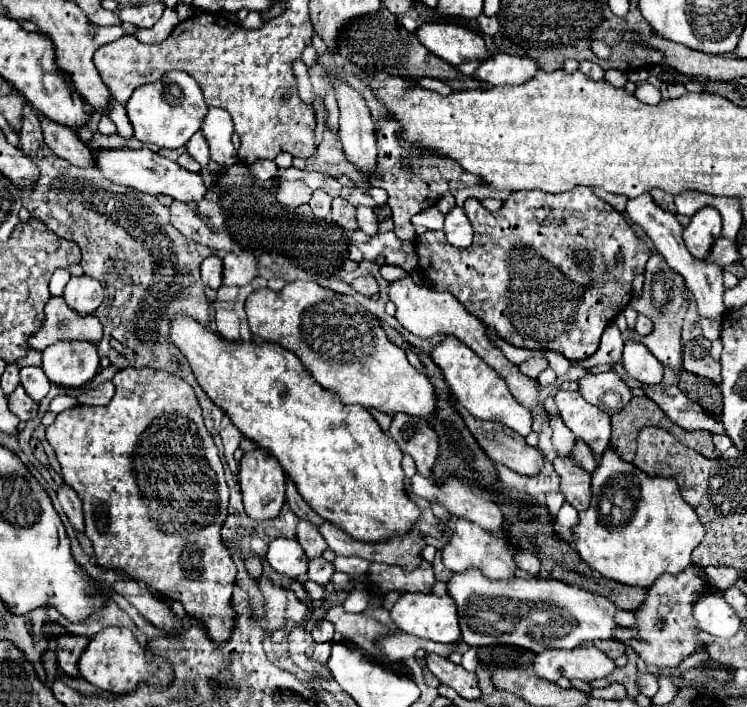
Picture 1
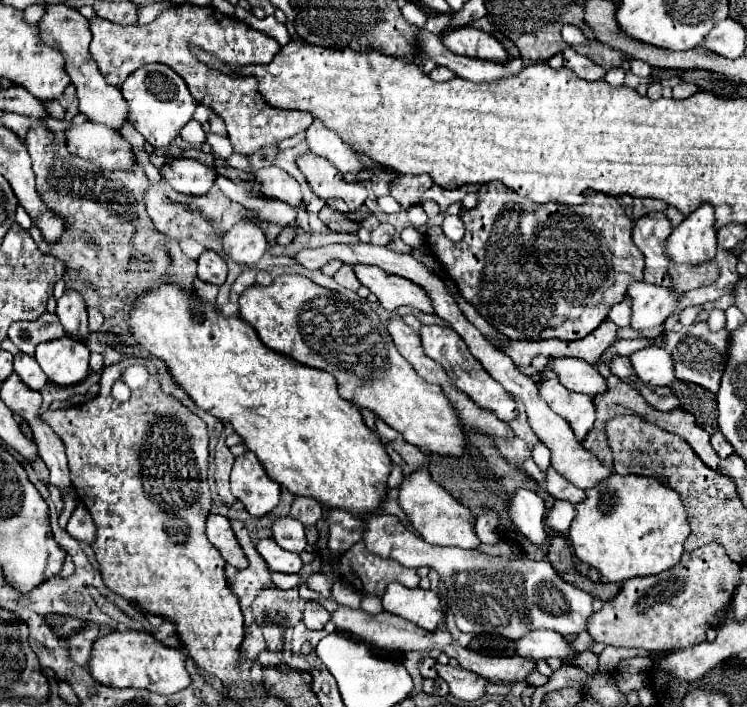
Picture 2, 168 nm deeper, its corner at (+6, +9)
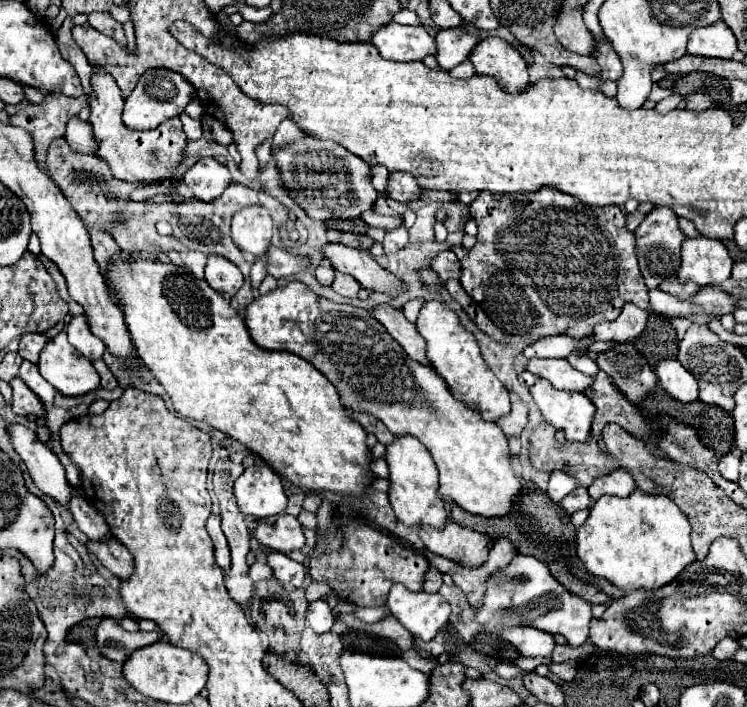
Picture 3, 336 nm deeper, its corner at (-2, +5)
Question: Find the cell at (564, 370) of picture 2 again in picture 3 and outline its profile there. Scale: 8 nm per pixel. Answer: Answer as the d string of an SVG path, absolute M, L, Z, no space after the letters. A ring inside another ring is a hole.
M531 359L527 369L563 391L587 391L593 385L593 379L569 365L567 359Z

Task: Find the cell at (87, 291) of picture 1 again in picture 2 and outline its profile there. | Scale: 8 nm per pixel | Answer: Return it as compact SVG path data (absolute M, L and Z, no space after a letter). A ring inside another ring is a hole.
M65 291L63 297L57 301L57 317L67 333L75 341L87 341L91 331L87 323L87 307L83 297L77 291Z

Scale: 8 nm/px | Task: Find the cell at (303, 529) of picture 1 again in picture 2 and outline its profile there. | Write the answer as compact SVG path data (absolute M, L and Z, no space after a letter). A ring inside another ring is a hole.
M295 497L289 515L295 517L297 521L301 521L301 523L307 527L307 525L315 525L315 523L321 519L323 509L321 509L321 503L315 501L315 499Z

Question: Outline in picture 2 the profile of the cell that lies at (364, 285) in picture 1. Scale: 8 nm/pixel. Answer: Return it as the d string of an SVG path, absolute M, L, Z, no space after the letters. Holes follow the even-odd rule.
M343 265L343 267L333 275L333 279L335 279L341 287L347 287L347 289L351 289L351 291L357 291L357 289L361 287L361 283L359 283L359 279L355 277L351 265Z

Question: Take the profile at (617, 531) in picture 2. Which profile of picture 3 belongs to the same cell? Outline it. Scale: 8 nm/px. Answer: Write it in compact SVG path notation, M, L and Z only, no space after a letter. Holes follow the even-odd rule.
M635 489L629 497L603 495L593 503L587 521L577 531L577 555L589 573L607 579L625 593L635 589L659 589L695 561L691 549L691 523L689 517L665 495L647 495L641 489Z

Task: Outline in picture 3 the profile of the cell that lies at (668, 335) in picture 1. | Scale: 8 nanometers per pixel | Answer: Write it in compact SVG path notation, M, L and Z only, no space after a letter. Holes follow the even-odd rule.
M655 207L645 221L635 229L637 237L637 259L639 259L639 269L645 277L645 283L649 289L659 287L659 283L667 277L675 277L677 267L679 267L679 245L685 239L685 235L679 231L677 225L677 215L667 209L667 207Z

